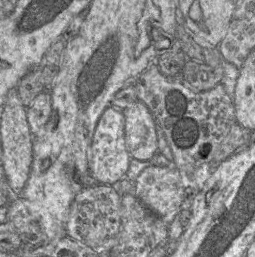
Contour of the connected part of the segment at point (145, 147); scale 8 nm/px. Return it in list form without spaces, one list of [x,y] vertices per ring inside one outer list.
[[[140,100],[122,110],[125,142],[132,158],[149,160],[158,152],[156,120]]]

